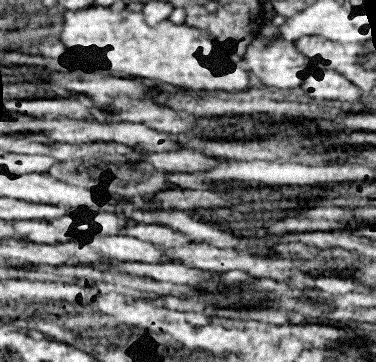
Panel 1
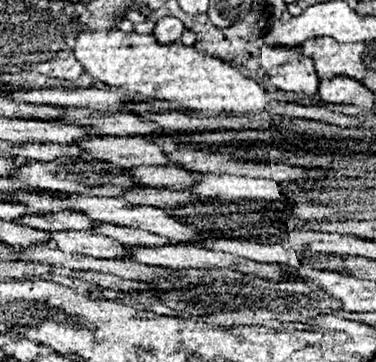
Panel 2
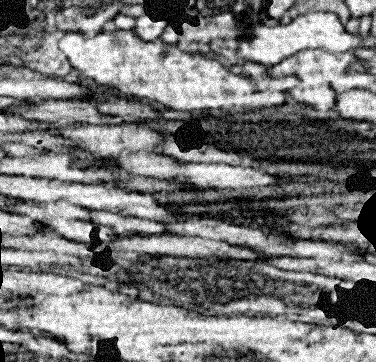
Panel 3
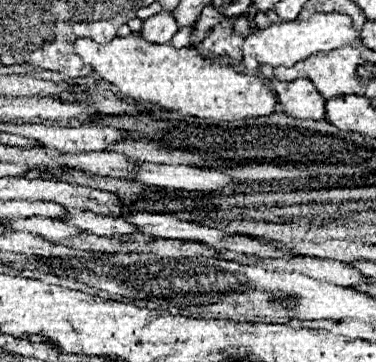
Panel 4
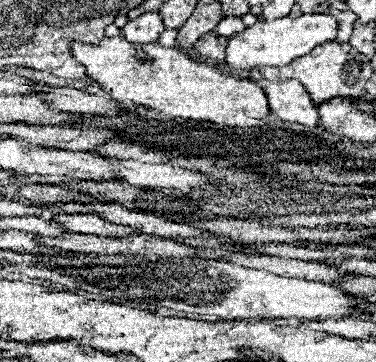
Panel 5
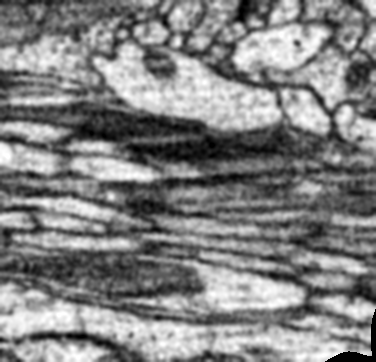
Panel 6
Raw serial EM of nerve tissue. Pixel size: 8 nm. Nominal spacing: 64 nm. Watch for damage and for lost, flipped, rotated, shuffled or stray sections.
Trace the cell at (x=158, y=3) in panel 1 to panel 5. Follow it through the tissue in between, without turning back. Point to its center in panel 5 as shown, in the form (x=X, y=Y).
(x=147, y=28)

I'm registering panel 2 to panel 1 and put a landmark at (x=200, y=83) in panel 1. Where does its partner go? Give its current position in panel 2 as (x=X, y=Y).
(x=213, y=100)

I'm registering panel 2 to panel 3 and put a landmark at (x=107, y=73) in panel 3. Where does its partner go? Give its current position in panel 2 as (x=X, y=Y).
(x=123, y=81)

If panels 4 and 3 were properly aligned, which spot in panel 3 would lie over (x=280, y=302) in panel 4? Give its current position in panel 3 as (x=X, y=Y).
(x=294, y=301)

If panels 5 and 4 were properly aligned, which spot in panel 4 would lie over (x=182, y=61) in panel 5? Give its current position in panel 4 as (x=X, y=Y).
(x=193, y=63)

